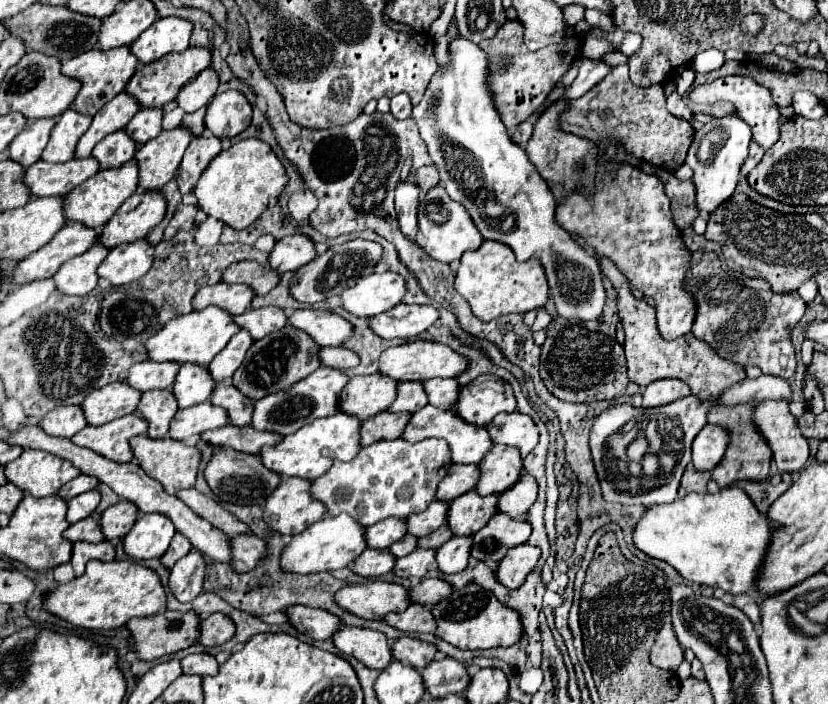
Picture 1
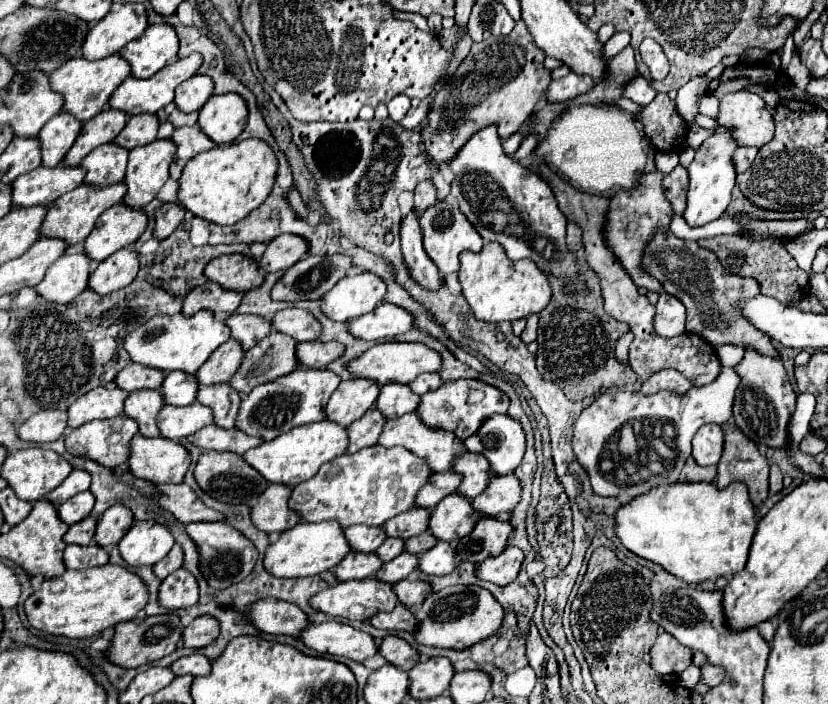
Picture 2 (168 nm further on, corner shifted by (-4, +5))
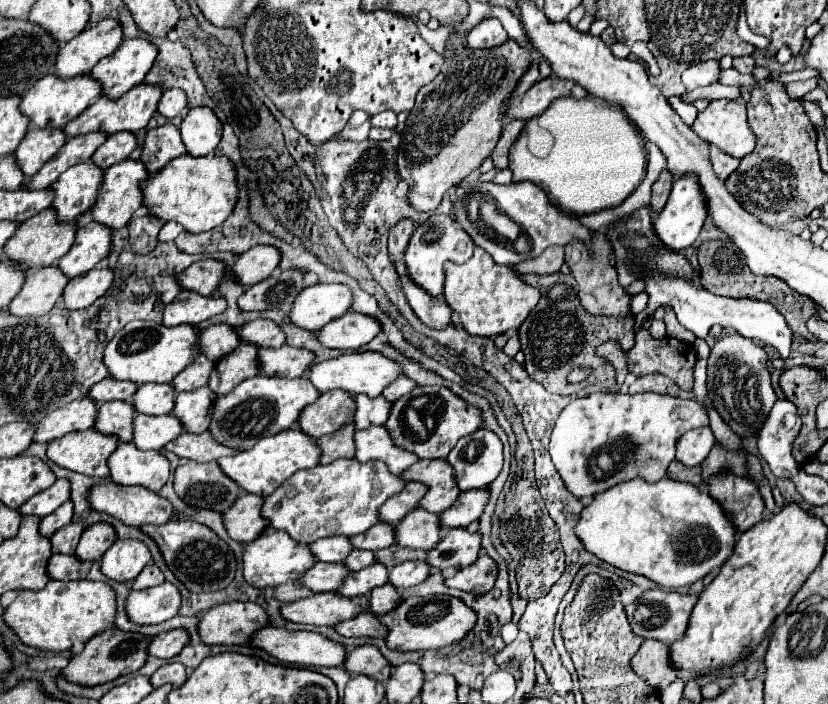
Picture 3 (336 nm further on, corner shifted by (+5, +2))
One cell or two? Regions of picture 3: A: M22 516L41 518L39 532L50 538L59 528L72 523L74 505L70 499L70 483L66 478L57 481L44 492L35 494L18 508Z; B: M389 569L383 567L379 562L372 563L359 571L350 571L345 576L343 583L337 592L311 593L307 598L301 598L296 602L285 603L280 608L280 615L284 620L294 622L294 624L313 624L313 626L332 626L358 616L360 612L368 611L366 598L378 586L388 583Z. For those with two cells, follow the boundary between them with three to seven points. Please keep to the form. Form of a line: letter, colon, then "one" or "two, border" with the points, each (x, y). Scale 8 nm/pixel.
A: two, border (70, 499), (67, 499), (41, 518)
B: two, border (336, 592), (344, 598), (353, 598), (355, 596), (363, 596), (365, 598)

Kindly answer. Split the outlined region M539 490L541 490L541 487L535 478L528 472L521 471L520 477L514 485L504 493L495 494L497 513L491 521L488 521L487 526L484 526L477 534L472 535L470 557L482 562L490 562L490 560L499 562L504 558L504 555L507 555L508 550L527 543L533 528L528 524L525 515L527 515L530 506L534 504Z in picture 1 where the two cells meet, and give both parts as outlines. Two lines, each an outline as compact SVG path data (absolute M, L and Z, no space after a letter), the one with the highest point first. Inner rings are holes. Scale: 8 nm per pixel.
M521 471L520 477L516 480L508 490L501 494L496 495L496 508L497 513L504 513L512 519L525 519L528 509L534 504L538 491L541 490L540 485L536 482L535 478L528 474L528 472Z
M496 513L487 526L472 535L470 557L482 562L499 562L508 550L527 543L532 530L527 519L512 519Z

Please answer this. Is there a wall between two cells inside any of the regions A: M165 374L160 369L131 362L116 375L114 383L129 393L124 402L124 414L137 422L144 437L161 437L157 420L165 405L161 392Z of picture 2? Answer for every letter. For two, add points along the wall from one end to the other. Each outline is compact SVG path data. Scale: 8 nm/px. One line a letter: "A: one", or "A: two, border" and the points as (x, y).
A: two, border (160, 390), (139, 388), (129, 393)

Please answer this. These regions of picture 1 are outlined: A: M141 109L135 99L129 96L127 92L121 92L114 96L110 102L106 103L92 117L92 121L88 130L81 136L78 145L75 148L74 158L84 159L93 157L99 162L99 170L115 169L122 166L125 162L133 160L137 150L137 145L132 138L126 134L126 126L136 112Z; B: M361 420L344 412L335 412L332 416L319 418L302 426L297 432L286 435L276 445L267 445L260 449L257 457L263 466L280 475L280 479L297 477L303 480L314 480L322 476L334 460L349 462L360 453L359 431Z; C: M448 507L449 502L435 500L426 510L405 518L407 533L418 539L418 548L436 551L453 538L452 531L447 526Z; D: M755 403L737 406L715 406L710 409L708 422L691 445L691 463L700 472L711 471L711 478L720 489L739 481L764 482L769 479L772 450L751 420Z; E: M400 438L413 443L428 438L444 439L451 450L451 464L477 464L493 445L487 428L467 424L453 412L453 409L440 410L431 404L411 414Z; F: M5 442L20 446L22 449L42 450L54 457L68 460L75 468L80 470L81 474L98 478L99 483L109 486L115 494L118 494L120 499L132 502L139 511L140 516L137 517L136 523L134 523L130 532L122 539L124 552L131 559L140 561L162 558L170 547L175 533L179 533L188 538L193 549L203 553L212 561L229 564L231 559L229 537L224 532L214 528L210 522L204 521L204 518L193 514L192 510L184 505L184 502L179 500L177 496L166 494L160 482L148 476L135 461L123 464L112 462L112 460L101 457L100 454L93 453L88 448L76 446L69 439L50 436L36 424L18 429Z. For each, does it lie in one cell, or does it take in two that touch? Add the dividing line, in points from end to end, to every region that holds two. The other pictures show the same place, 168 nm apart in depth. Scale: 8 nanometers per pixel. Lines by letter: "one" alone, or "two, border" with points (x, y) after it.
A: two, border (124, 130), (117, 129), (105, 136), (91, 150), (91, 156)
B: one
C: two, border (446, 524), (444, 523), (418, 539)
D: two, border (709, 423), (718, 425), (727, 433), (728, 437), (724, 453), (711, 471)
E: one
F: two, border (140, 514), (162, 513), (171, 522), (176, 532)

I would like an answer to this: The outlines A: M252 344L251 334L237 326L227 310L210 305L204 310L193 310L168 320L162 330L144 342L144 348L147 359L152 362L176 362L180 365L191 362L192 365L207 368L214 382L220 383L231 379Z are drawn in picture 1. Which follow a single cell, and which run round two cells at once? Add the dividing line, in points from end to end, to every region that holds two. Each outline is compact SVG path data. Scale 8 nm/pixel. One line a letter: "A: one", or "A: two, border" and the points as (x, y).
A: two, border (240, 328), (207, 364), (207, 367)

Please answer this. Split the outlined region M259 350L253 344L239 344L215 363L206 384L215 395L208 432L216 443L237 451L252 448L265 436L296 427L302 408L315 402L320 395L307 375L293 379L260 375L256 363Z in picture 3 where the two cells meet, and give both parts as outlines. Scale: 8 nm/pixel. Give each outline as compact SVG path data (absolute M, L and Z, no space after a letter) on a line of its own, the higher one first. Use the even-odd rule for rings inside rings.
M239 344L233 352L227 353L227 356L215 363L206 386L214 392L215 396L224 395L246 378L258 376L256 353L259 350L260 348L253 344Z
M258 374L236 384L228 394L214 397L208 432L216 443L244 451L265 436L296 427L302 408L315 402L319 395L307 375L290 379Z

